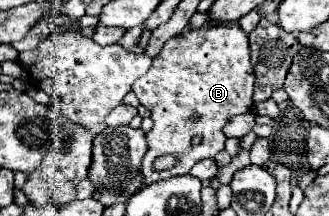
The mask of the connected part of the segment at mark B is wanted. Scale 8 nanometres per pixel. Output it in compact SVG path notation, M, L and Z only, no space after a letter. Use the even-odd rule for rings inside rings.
M207 25L169 39L159 57L153 59L151 69L133 83L133 93L141 105L151 111L155 123L147 133L149 149L141 165L143 185L187 175L197 161L215 157L223 151L227 137L221 127L231 117L253 109L253 83L255 75L249 61L249 39L239 25ZM193 113L201 115L201 119L191 121ZM193 137L201 137L201 145L195 147L191 143ZM163 155L173 155L177 165L165 171L153 169L155 159Z

